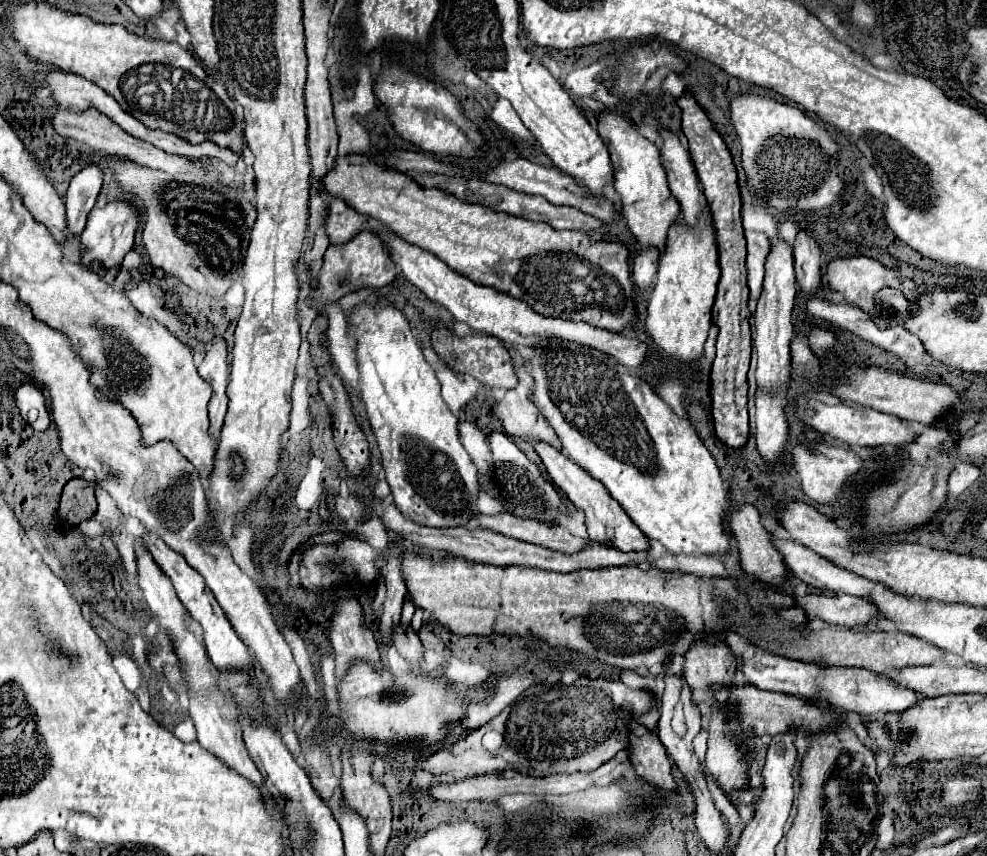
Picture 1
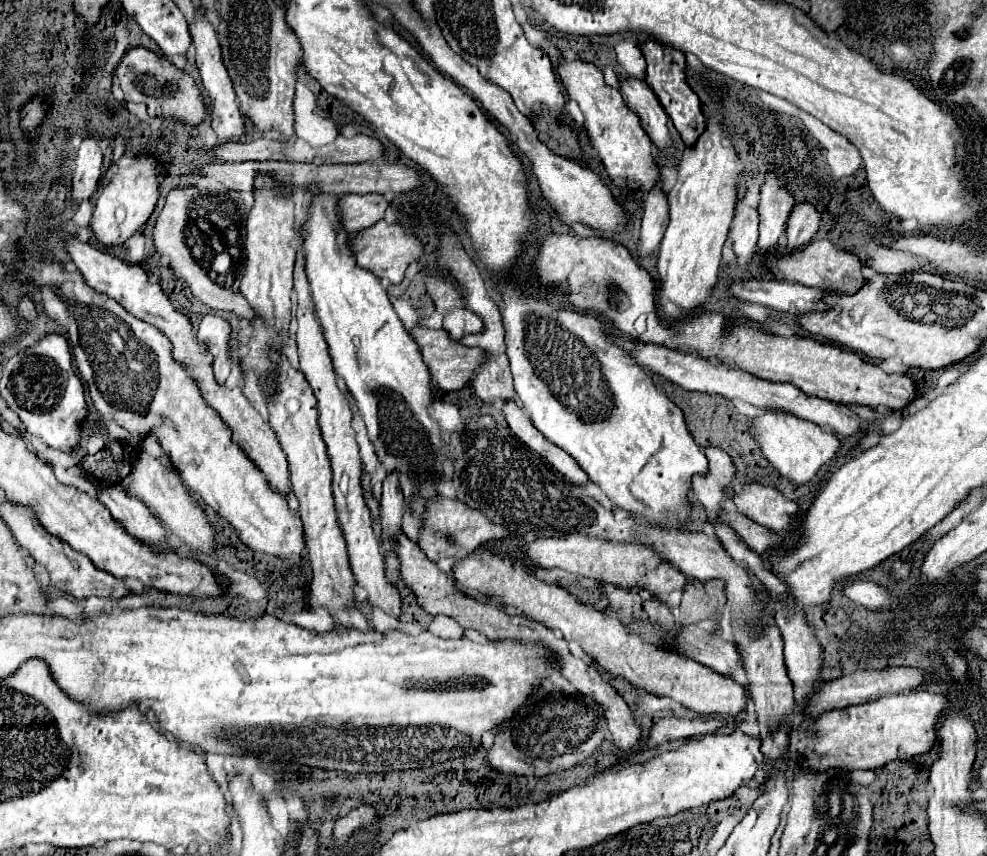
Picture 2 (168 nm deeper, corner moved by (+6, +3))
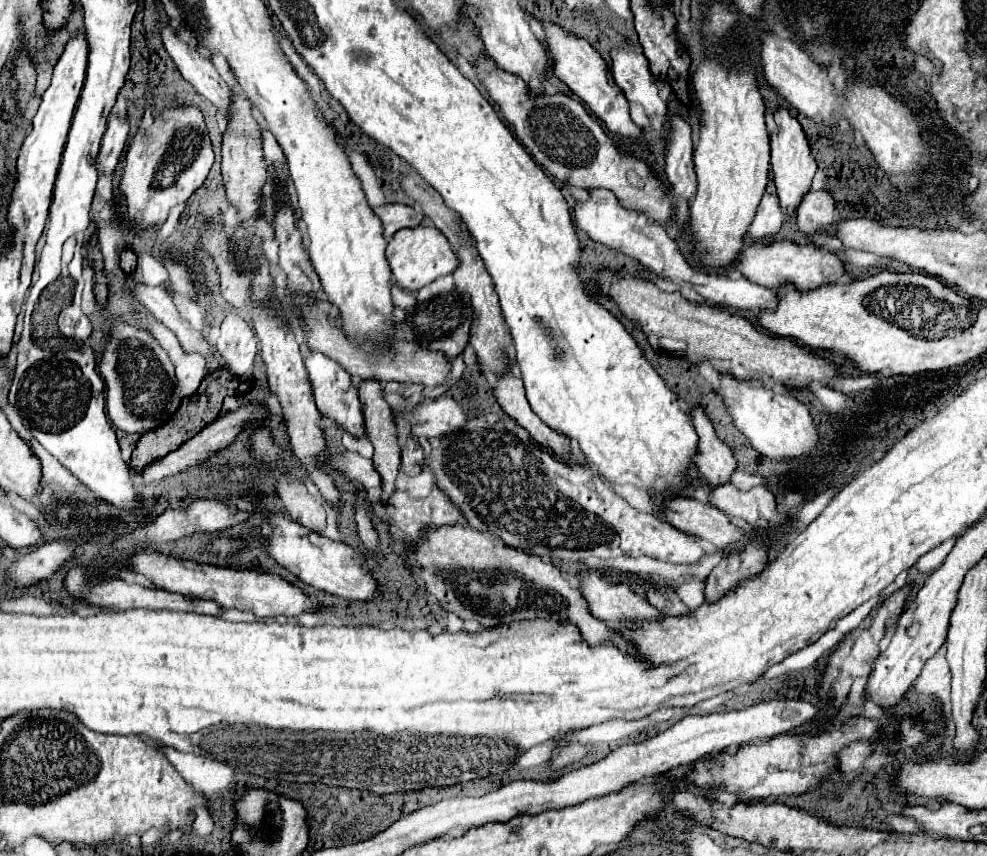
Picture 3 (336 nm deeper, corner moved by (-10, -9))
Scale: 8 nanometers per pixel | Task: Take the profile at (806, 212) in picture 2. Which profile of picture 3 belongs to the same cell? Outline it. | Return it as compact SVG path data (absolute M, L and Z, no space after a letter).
M810 191L798 207L796 225L802 233L814 235L834 223L834 199L826 191Z

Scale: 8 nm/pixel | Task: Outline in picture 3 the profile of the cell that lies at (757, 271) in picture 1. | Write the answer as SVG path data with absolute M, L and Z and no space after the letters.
M764 195L762 201L760 201L760 205L758 205L754 223L748 229L748 239L752 243L770 239L770 237L774 237L780 231L782 223L784 223L784 215L780 211L776 195Z

